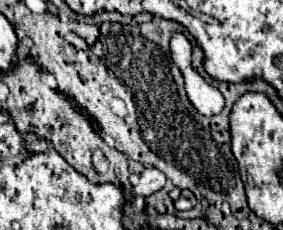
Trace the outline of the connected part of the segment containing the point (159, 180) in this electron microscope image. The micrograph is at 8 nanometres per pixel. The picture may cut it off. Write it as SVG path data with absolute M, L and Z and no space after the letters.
M146 168L142 174L140 174L140 182L132 188L134 196L150 196L154 192L158 192L160 188L164 188L166 184L166 174L156 170L156 168Z

